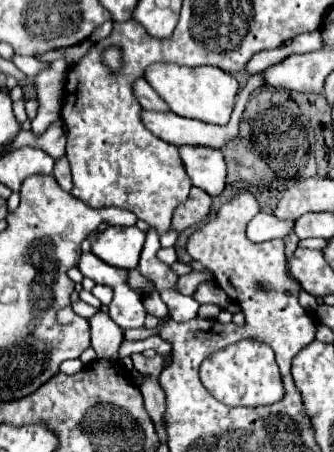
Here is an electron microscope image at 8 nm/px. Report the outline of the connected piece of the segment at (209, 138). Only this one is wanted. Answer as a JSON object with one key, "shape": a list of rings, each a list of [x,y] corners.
{"shape":[[[263,73],[251,75],[249,81],[247,81],[247,84],[237,96],[229,125],[223,125],[223,127],[221,127],[221,125],[209,125],[209,123],[203,123],[203,121],[195,121],[195,119],[187,119],[187,117],[179,117],[179,115],[175,115],[175,113],[171,113],[171,111],[169,111],[169,113],[143,111],[141,119],[145,121],[145,127],[147,127],[153,135],[157,135],[159,139],[165,139],[165,141],[169,141],[169,143],[173,143],[173,145],[177,145],[177,147],[181,147],[181,145],[193,145],[193,147],[201,145],[201,147],[221,149],[221,147],[225,147],[231,139],[235,139],[235,137],[239,135],[239,123],[249,97],[255,89],[261,89],[261,87],[265,87],[265,77],[263,77]]]}

